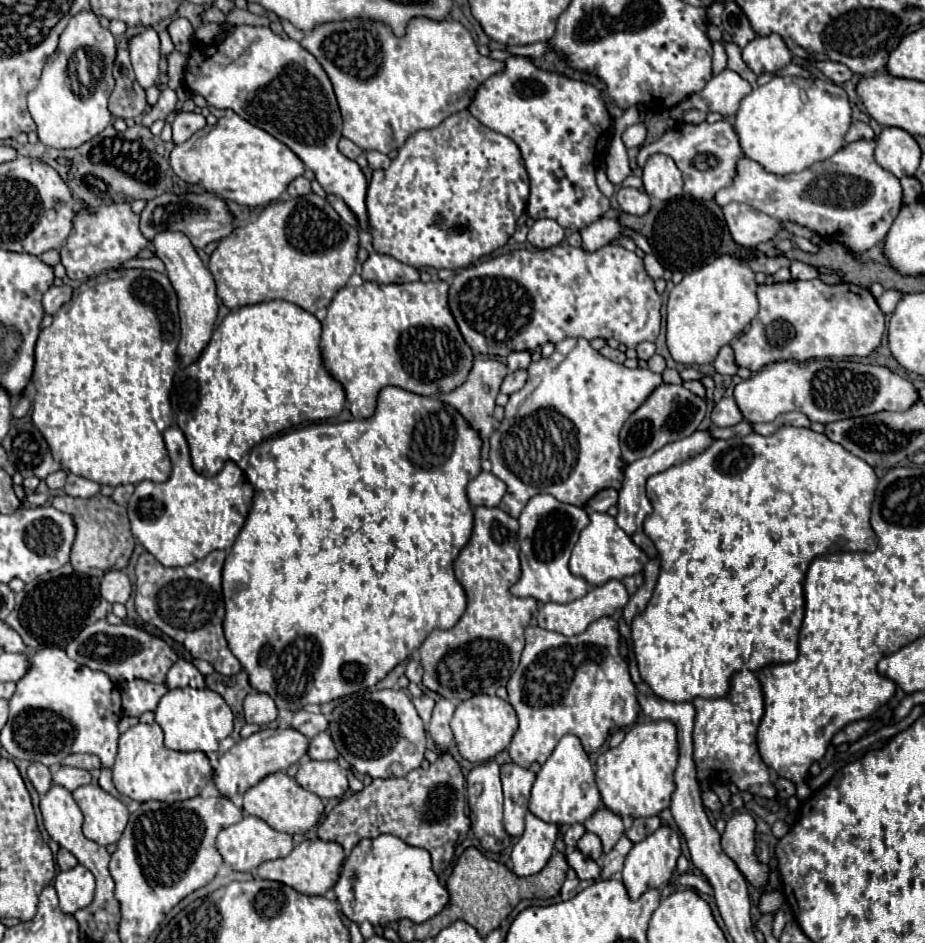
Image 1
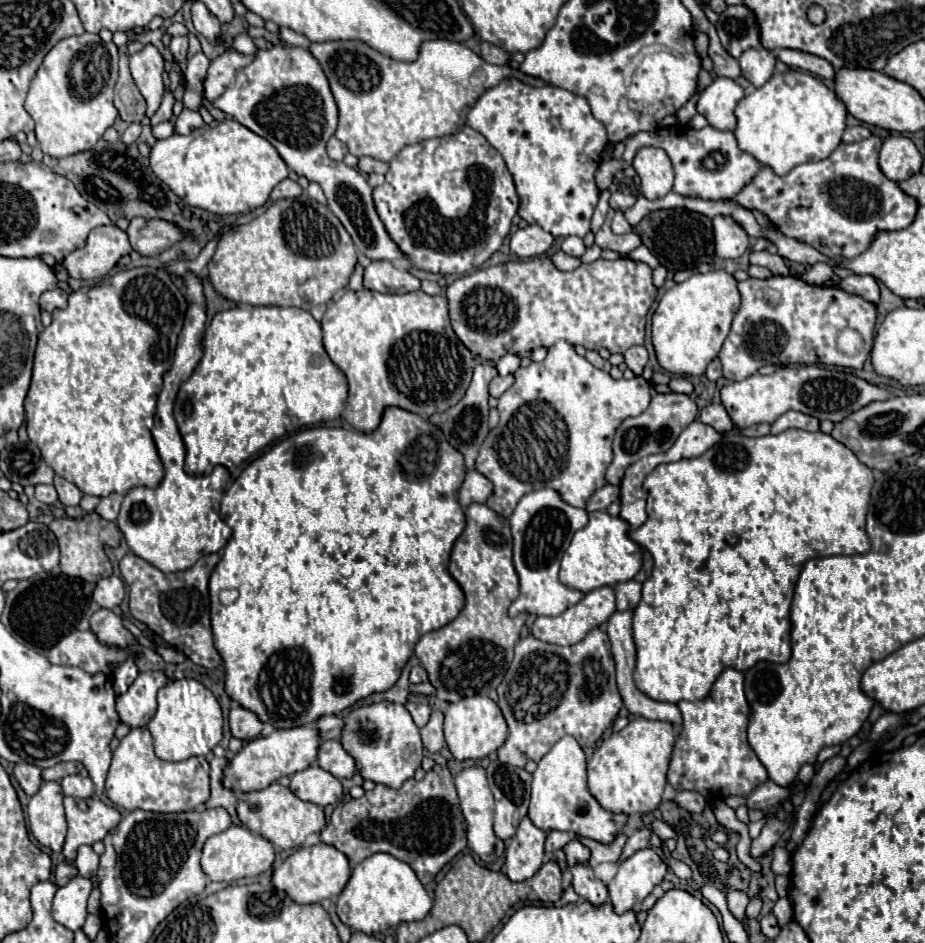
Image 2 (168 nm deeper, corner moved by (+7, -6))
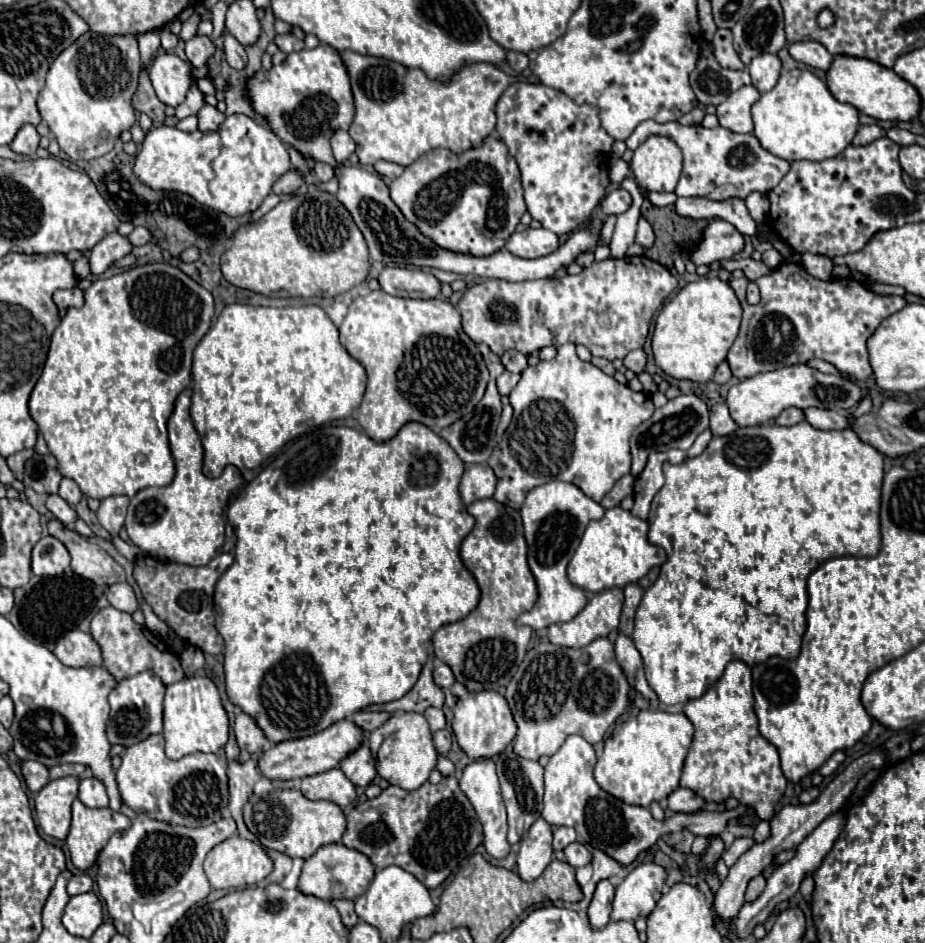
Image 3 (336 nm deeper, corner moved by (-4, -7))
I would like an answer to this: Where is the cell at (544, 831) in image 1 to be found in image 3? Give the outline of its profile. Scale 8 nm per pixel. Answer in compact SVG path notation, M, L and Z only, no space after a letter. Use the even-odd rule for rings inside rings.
M535 820L535 824L529 828L529 832L519 842L519 854L517 854L517 872L523 880L535 880L543 874L547 864L553 860L553 828L543 820Z

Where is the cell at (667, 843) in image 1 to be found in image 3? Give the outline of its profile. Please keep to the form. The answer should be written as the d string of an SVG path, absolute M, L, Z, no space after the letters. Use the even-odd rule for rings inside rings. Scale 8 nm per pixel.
M643 862L635 870L631 870L615 890L611 920L637 920L639 916L649 916L661 898L661 888L665 884L665 878L667 878L665 868L655 862Z

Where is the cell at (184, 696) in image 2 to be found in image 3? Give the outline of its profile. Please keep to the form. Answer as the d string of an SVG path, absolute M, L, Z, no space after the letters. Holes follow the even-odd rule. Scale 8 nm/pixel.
M185 676L183 680L167 686L163 722L165 752L173 760L193 752L219 752L229 738L229 716L221 704L217 686L207 676Z

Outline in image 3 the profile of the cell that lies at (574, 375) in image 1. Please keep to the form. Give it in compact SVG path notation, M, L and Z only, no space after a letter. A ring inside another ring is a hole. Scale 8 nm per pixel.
M563 344L557 348L557 356L549 362L539 362L537 366L527 366L521 372L519 384L509 394L513 406L513 422L505 430L499 446L489 458L489 466L497 476L495 500L507 504L515 510L523 506L523 500L531 488L543 486L553 480L575 484L595 502L615 486L619 478L629 474L631 454L629 438L633 430L647 418L651 418L655 406L649 394L635 392L627 384L619 384L613 376L607 376L591 362L583 362L575 354L575 344Z

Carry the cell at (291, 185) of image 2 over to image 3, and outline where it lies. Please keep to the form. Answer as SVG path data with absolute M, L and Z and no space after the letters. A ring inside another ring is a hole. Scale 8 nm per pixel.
M289 170L287 174L283 174L283 176L275 182L273 192L275 192L277 196L281 196L281 194L291 194L291 192L295 192L301 184L303 184L303 178L297 176L295 170Z

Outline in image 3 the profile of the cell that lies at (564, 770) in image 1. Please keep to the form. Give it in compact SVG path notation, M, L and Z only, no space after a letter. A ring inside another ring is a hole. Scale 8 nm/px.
M569 736L545 766L545 800L543 800L541 816L555 828L559 826L575 828L577 836L585 844L591 844L593 848L607 852L613 860L621 864L633 862L641 852L651 848L665 834L679 832L683 828L701 836L721 834L731 818L741 818L745 816L747 810L751 810L749 806L739 804L733 810L723 810L723 812L699 810L695 814L673 814L671 818L657 822L647 808L629 806L607 794L605 790L601 790L593 778L595 762L597 762L595 750L587 740L581 736Z

